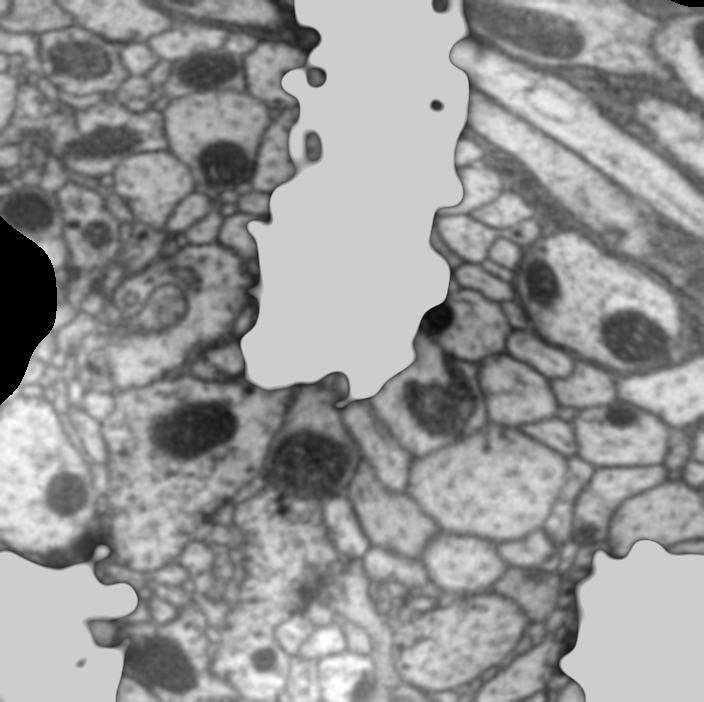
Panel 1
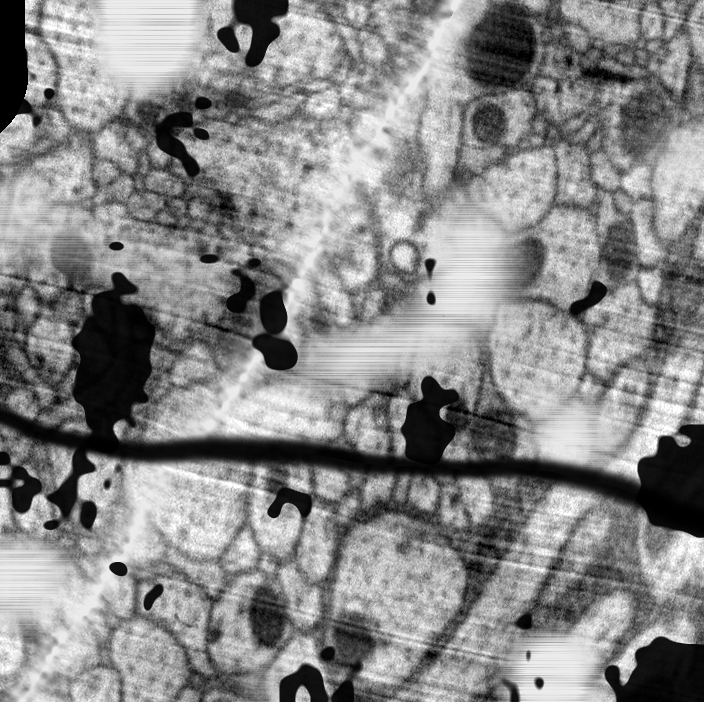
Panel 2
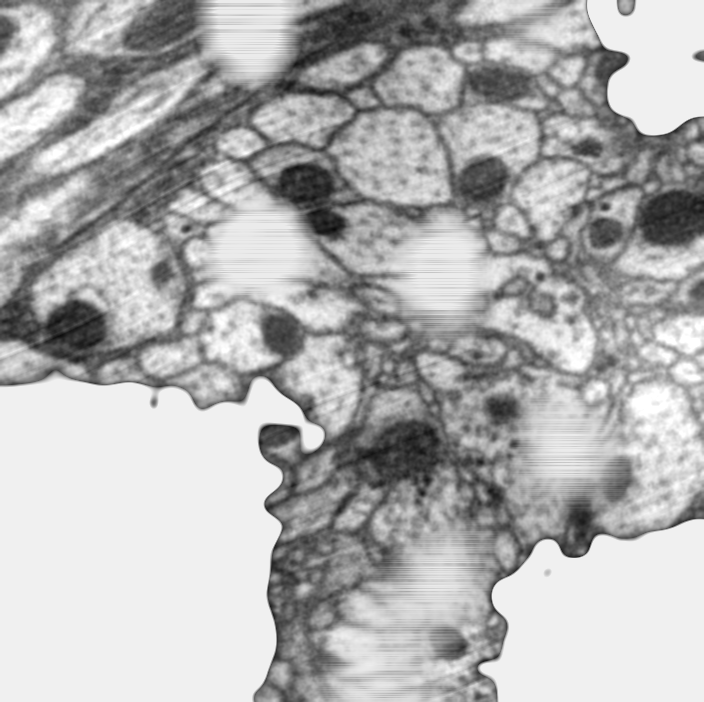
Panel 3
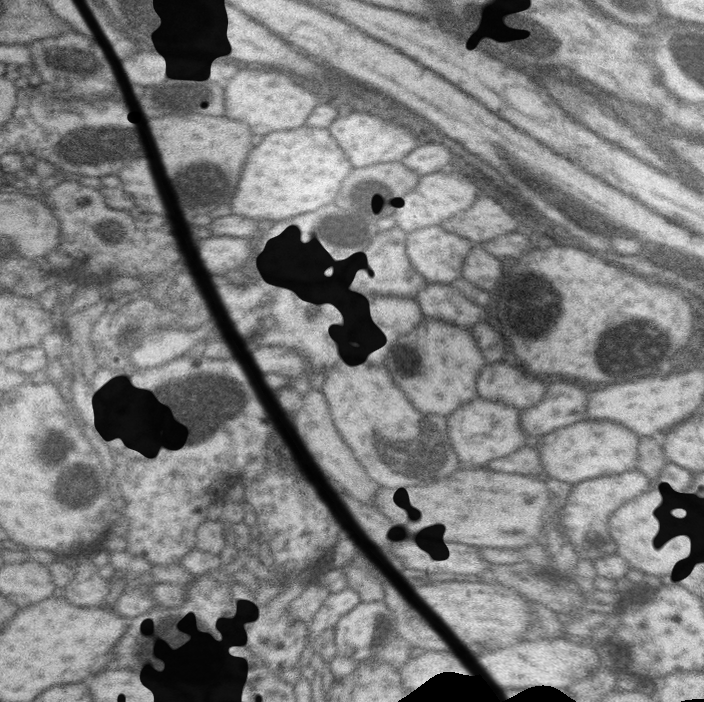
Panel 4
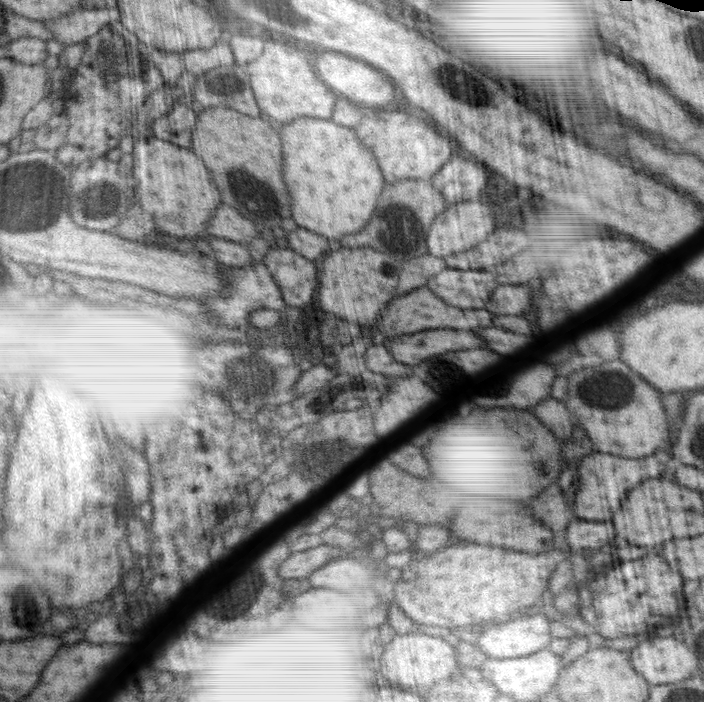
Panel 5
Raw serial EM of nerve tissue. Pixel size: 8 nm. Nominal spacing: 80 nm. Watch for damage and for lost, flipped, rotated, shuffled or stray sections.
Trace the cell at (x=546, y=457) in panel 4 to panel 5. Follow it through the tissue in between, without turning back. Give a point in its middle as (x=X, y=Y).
(x=621, y=415)

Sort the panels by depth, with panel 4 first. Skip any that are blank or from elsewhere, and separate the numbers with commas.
4, 1, 3, 2, 5

